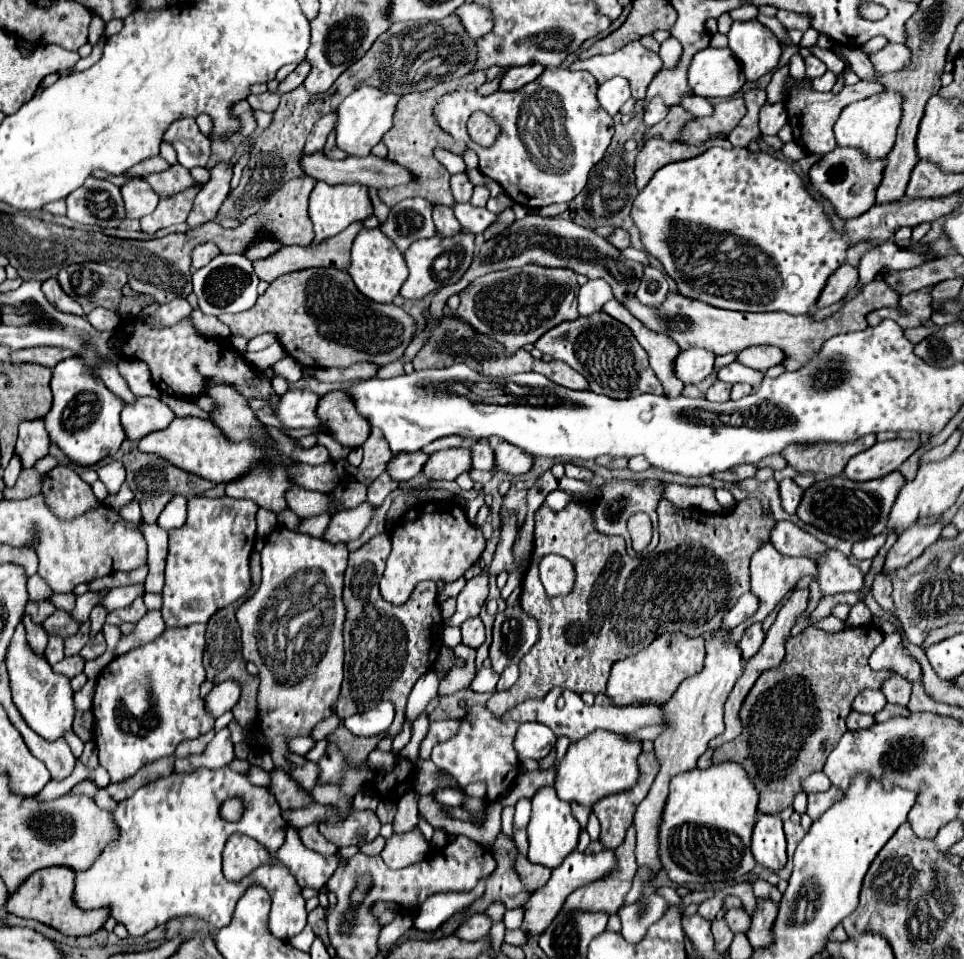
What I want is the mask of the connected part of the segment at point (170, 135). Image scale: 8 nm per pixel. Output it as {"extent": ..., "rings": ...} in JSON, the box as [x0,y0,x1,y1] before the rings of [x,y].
{"extent":[164,117,210,169],"rings":[[[192,117],[174,121],[170,129],[164,135],[166,141],[172,141],[176,153],[178,153],[178,163],[182,163],[186,169],[194,167],[206,167],[210,159],[210,137],[200,133],[196,121]]]}

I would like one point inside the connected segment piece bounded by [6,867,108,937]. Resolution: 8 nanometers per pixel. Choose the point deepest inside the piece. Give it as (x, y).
(47, 896)

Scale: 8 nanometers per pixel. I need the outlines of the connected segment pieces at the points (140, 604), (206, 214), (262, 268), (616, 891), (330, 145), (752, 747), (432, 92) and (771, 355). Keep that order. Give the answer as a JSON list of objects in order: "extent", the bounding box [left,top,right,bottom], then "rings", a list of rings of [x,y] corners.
[{"extent":[106,597,148,625],"rings":[[[138,597],[130,607],[116,609],[116,611],[108,613],[106,623],[110,623],[110,625],[120,625],[120,623],[138,623],[138,621],[146,615],[146,611],[148,611],[148,609],[146,609],[142,597]]]},{"extent":[186,163,232,229],"rings":[[[218,163],[210,171],[210,175],[212,175],[212,179],[198,191],[198,195],[194,199],[192,213],[186,221],[188,229],[194,229],[198,225],[212,221],[218,215],[220,205],[228,197],[230,179],[232,179],[232,165],[230,163]]]},{"extent":[252,223,362,283],"rings":[[[356,223],[356,225],[350,225],[348,229],[344,229],[344,233],[338,233],[336,237],[332,237],[328,241],[322,241],[320,245],[282,247],[280,253],[272,253],[272,257],[268,257],[268,261],[252,261],[252,267],[258,275],[258,279],[266,281],[266,283],[272,283],[280,275],[300,271],[304,267],[334,267],[334,269],[344,269],[346,271],[348,265],[350,265],[350,247],[352,247],[352,241],[354,241],[354,237],[358,235],[360,229],[362,229],[362,223]]]},{"extent":[564,827,636,913],"rings":[[[630,827],[624,843],[614,851],[616,867],[610,871],[610,875],[576,889],[568,897],[564,909],[580,909],[580,911],[604,909],[608,913],[616,913],[622,907],[624,895],[630,891],[636,873],[634,847],[636,847],[636,831]]]},{"extent":[322,131,347,159],"rings":[[[332,131],[332,133],[330,133],[330,137],[328,137],[328,141],[326,141],[326,144],[322,152],[324,152],[324,154],[328,158],[332,158],[332,159],[343,158],[344,159],[347,157],[347,154],[336,147],[336,137],[334,137],[334,135],[336,135],[336,133]]]},{"extent":[712,627,892,815],"rings":[[[814,627],[804,629],[798,637],[786,641],[786,655],[780,667],[764,671],[758,677],[756,685],[750,689],[740,719],[744,725],[742,735],[736,741],[730,741],[714,751],[712,763],[734,761],[740,763],[746,773],[756,783],[760,793],[758,811],[766,815],[776,815],[792,805],[796,793],[800,793],[800,781],[810,773],[822,771],[828,753],[836,747],[840,737],[846,733],[846,717],[852,711],[852,701],[862,689],[880,689],[882,681],[892,673],[876,673],[868,665],[870,653],[882,643],[884,635],[876,627],[856,627],[842,629],[838,633],[824,633]]]},{"extent":[378,71,486,207],"rings":[[[476,71],[470,73],[462,79],[456,81],[446,81],[446,83],[438,83],[436,87],[428,89],[428,91],[418,91],[418,93],[408,93],[402,96],[396,106],[392,128],[384,134],[382,142],[388,149],[388,160],[398,165],[402,165],[404,169],[408,169],[412,173],[412,181],[408,185],[402,187],[388,187],[388,189],[379,189],[378,195],[380,199],[386,203],[388,207],[394,207],[398,201],[406,199],[406,197],[424,197],[426,201],[430,201],[432,205],[454,205],[454,197],[450,193],[450,173],[444,169],[444,165],[440,165],[434,157],[434,147],[442,147],[448,149],[452,153],[464,153],[466,145],[462,141],[454,141],[448,133],[444,133],[432,119],[432,107],[436,97],[442,97],[448,91],[454,89],[476,89],[486,81],[484,71]]]},{"extent":[738,345,784,371],"rings":[[[758,345],[758,347],[748,347],[748,349],[740,351],[738,361],[752,369],[768,371],[774,365],[782,365],[784,353],[780,353],[780,349],[770,347],[770,345]]]}]

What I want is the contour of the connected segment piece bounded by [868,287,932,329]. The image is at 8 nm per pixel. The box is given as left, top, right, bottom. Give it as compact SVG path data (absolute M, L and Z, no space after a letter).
M926 287L922 291L916 291L916 293L902 297L900 303L898 303L900 305L898 309L888 307L888 309L880 309L880 311L872 311L868 315L868 325L874 327L882 319L892 319L902 329L920 327L932 315L932 307L930 307L930 299L928 299L930 291L928 289L932 289L932 287Z

